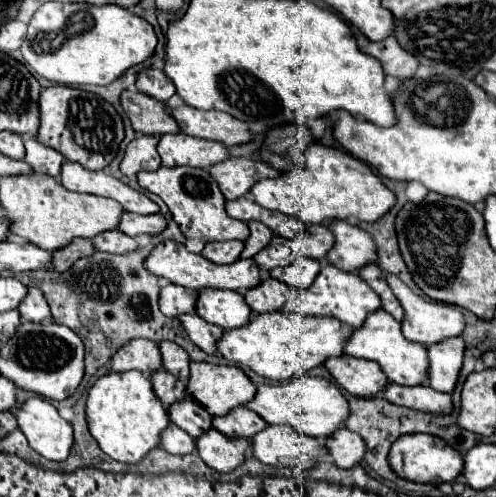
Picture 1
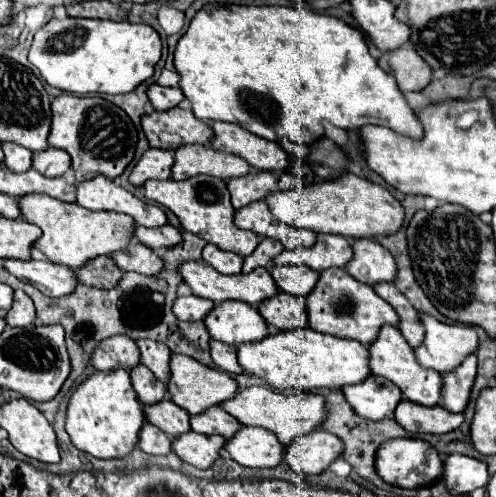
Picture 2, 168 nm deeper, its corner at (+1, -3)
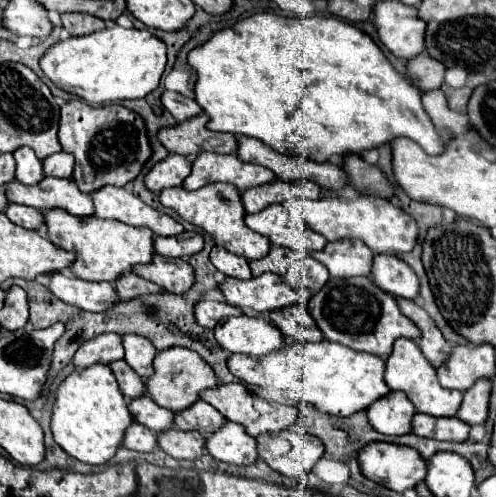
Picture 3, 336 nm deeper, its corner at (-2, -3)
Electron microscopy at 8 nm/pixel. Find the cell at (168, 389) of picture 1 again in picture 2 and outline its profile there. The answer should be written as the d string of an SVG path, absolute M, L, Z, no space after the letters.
M136 366L130 370L130 376L134 380L134 390L138 392L138 400L142 400L142 404L156 404L160 400L164 400L164 396L168 394L168 386L164 382L160 382L146 366Z

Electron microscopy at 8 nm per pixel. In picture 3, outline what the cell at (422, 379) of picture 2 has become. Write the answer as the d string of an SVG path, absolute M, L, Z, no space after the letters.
M397 340L397 344L393 346L393 356L389 356L389 360L385 360L385 364L387 364L385 380L387 380L389 388L395 392L405 392L407 398L415 404L417 412L429 414L435 418L451 418L457 414L457 410L463 402L463 394L441 388L435 368L429 364L429 360L425 360L423 352L419 350L419 346L413 340Z

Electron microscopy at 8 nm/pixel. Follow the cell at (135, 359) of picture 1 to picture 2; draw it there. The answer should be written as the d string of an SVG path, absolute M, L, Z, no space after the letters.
M110 336L98 344L98 350L92 354L92 364L96 370L108 372L114 368L132 370L140 362L140 350L136 342L128 336Z

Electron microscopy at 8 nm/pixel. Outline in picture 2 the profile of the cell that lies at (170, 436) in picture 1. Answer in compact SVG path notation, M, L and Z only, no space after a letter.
M146 424L142 426L138 448L146 454L168 454L172 452L172 438L166 436L166 432L162 432L160 428Z

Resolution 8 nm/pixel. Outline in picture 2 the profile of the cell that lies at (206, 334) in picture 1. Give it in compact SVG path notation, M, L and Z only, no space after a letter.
M210 338L210 356L212 356L212 362L224 372L232 372L232 374L244 372L240 368L240 364L236 362L236 348L234 346L230 348L228 344Z

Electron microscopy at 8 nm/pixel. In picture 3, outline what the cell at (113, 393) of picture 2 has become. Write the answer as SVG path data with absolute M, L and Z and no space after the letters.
M93 364L85 370L71 372L55 390L51 414L53 440L75 460L83 464L105 464L121 446L125 428L131 424L127 402L117 388L109 366Z

